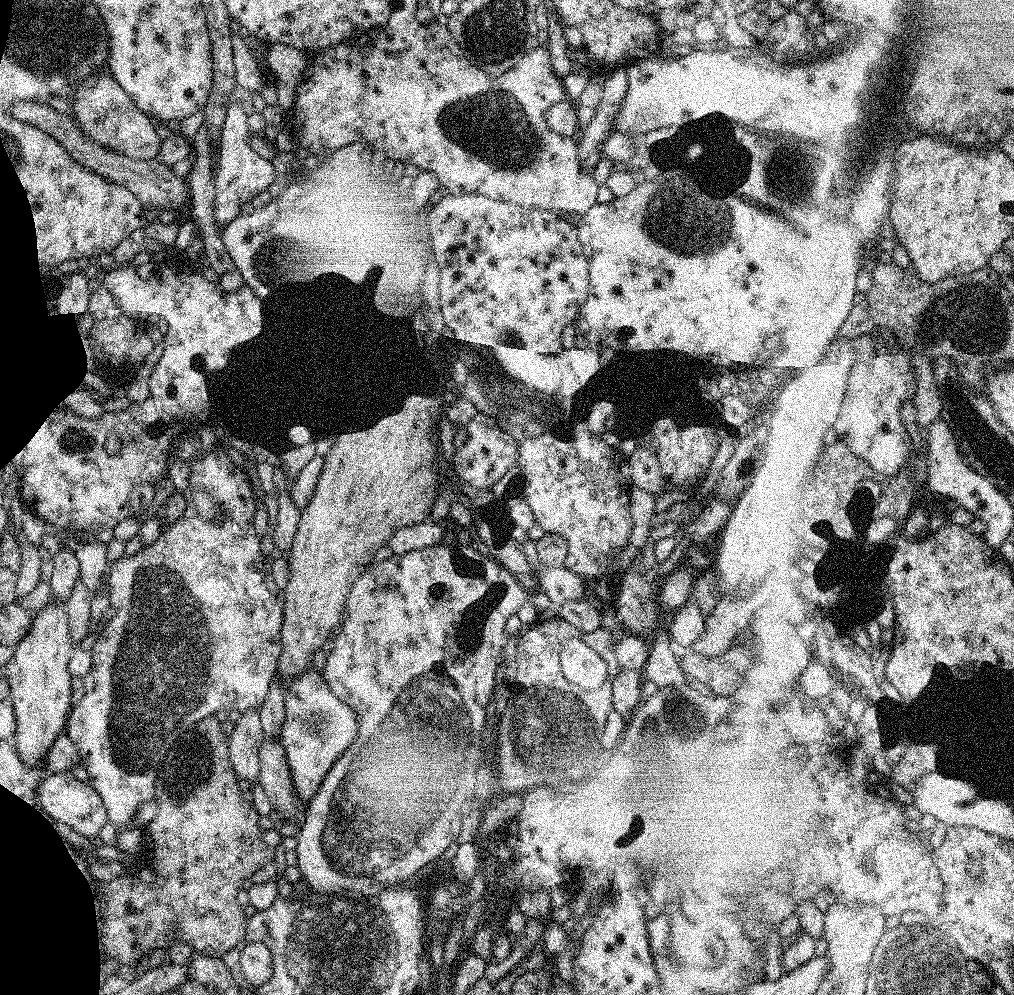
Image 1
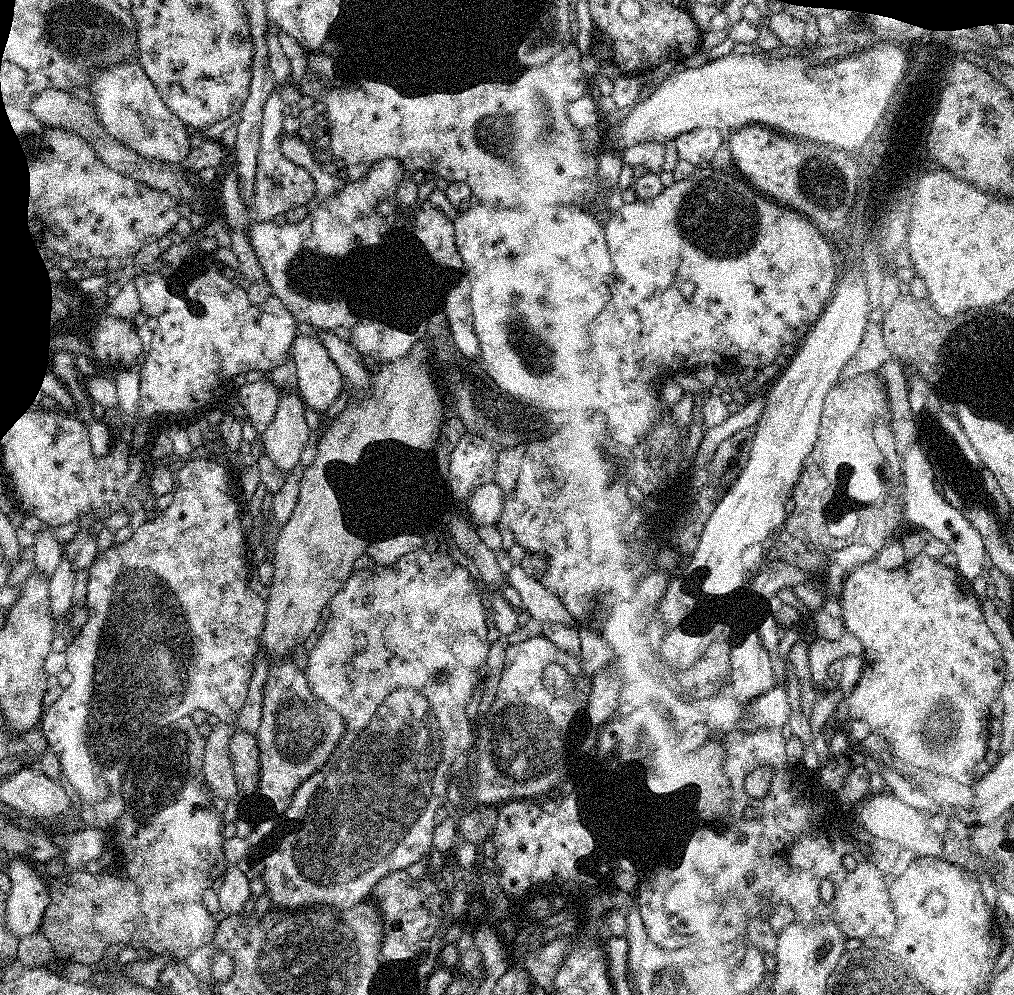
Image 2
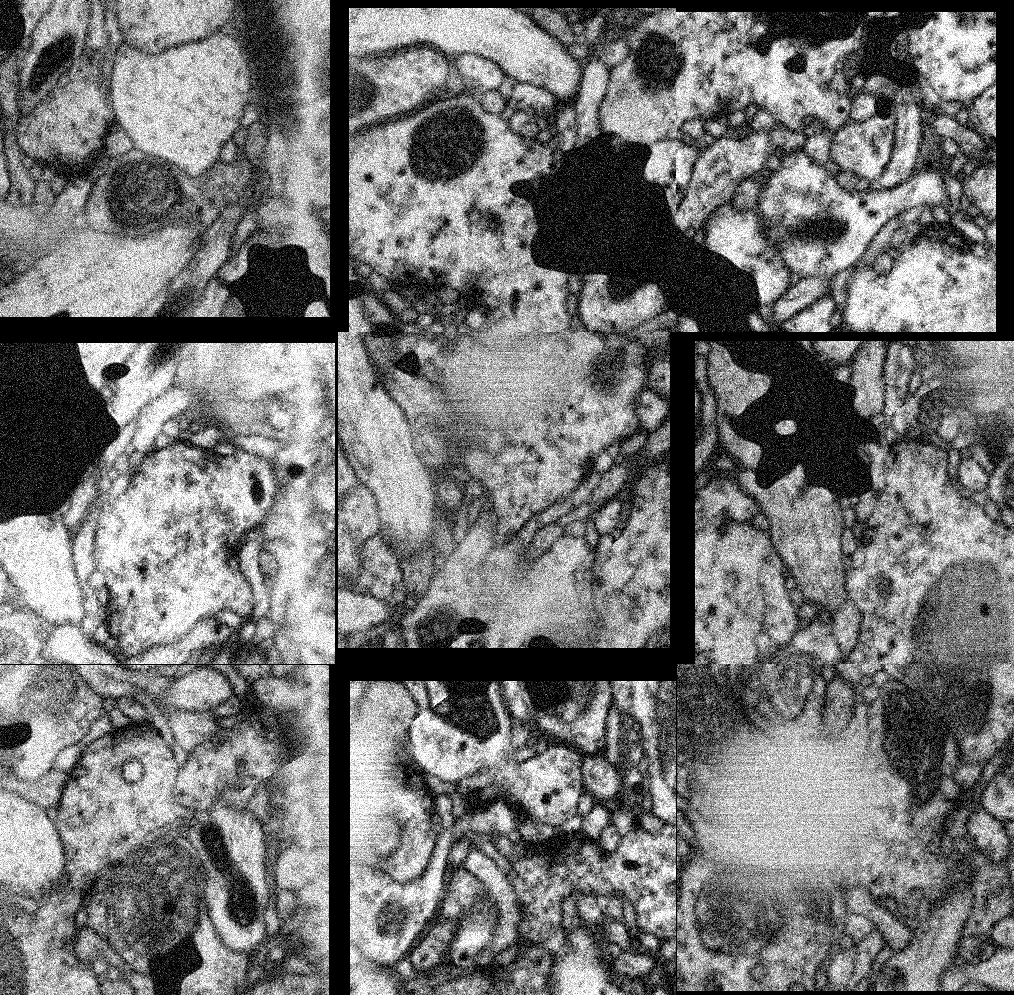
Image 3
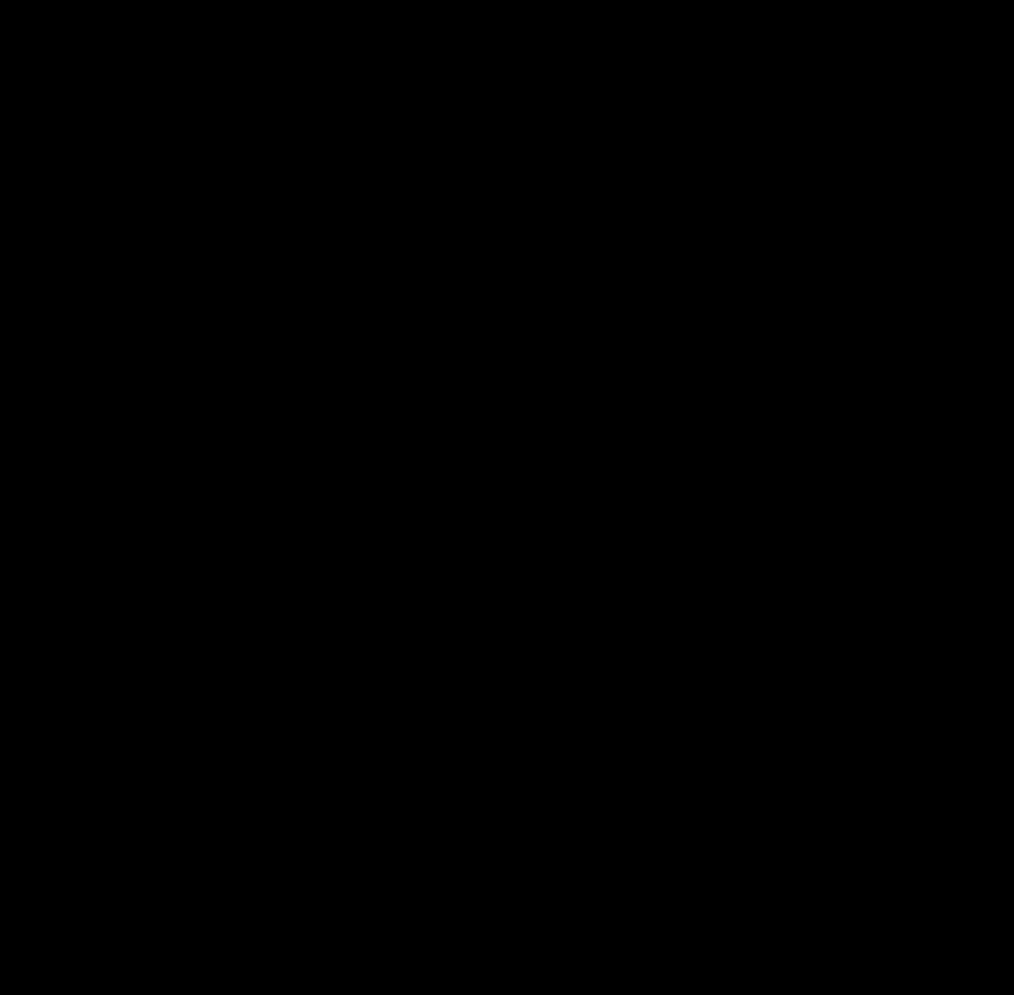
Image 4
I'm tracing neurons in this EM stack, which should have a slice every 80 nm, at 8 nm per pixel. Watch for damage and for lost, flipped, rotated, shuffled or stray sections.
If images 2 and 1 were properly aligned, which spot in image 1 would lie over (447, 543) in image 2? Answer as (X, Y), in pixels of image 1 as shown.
(464, 531)

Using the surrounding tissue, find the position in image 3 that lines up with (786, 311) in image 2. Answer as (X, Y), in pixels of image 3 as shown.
(373, 227)

